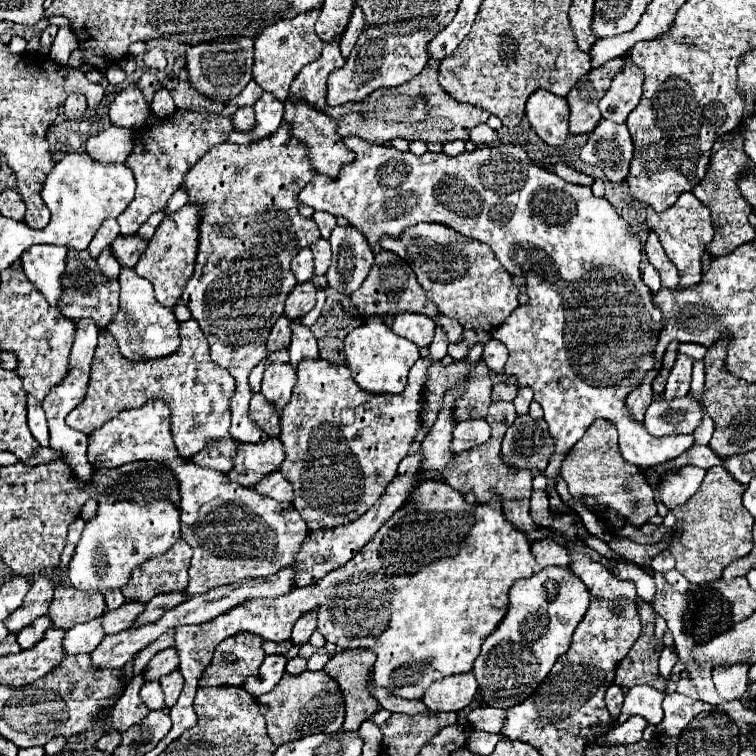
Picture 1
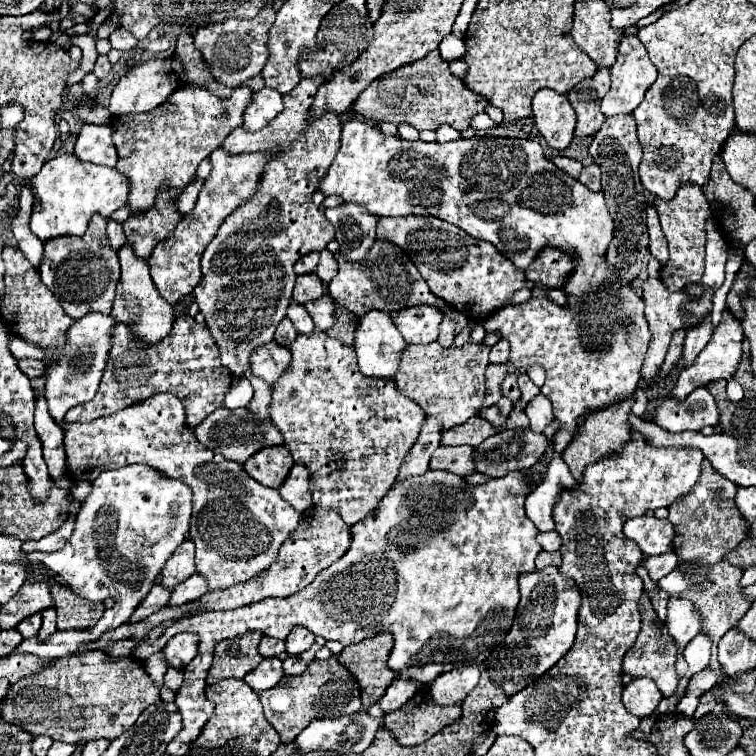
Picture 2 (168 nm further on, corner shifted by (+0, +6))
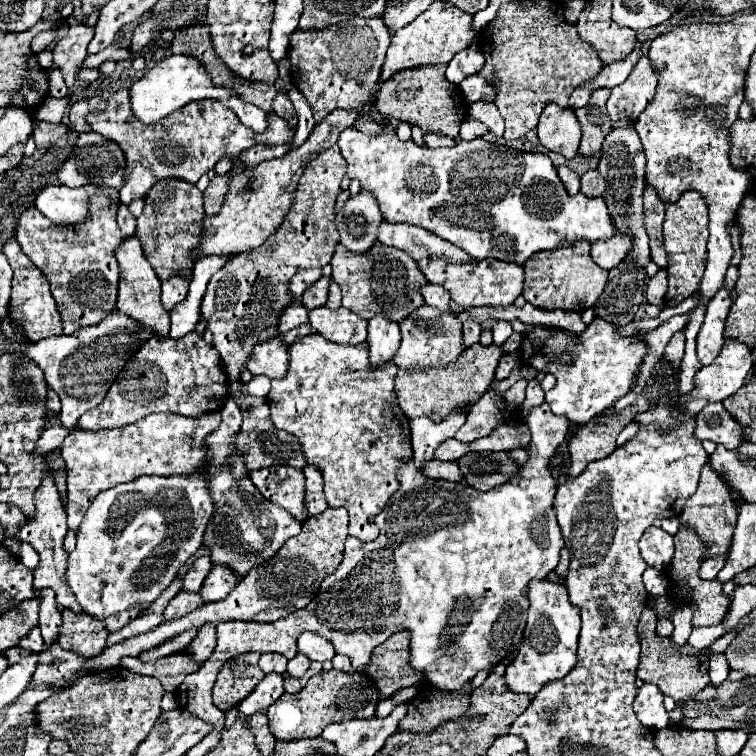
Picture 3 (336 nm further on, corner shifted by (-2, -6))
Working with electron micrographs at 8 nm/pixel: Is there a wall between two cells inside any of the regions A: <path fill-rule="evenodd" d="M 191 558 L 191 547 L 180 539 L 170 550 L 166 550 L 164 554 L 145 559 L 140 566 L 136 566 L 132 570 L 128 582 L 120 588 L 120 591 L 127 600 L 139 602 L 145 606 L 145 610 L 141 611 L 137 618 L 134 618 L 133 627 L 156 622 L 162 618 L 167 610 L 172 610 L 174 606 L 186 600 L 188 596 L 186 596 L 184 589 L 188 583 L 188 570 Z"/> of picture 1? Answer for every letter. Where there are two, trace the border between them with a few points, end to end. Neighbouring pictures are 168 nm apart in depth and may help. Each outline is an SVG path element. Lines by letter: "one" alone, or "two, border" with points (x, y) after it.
A: two, border (183, 591), (175, 590), (157, 593), (143, 604)

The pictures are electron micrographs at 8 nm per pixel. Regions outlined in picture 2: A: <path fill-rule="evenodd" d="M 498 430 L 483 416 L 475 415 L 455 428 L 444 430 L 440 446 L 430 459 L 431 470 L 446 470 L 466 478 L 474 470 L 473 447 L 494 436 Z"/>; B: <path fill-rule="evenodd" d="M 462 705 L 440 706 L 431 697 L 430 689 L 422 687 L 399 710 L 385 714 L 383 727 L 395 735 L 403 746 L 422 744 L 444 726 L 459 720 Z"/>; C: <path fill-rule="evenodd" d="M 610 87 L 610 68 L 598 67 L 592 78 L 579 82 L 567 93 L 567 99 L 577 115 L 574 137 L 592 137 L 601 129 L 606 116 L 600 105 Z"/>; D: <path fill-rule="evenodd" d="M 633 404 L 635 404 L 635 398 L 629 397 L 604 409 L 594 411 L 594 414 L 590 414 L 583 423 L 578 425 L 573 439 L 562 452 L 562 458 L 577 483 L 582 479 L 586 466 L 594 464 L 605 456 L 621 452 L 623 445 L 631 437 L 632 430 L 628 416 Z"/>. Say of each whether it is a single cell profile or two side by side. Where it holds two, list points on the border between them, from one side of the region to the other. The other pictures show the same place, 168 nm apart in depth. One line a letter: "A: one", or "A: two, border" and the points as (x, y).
A: two, border (440, 445), (468, 444), (472, 447)
B: one
C: one
D: one

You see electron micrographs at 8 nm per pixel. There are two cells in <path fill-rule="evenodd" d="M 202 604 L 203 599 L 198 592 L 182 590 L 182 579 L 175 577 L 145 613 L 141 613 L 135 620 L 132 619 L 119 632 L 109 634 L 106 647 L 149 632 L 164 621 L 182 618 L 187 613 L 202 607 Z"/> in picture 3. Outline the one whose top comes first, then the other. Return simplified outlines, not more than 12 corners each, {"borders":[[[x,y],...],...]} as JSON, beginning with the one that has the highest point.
{"borders":[[[174,578],[145,613],[119,632],[110,633],[106,647],[142,635],[163,623],[167,603],[182,589]],[[181,591],[167,603],[163,621],[202,607],[198,592]]]}

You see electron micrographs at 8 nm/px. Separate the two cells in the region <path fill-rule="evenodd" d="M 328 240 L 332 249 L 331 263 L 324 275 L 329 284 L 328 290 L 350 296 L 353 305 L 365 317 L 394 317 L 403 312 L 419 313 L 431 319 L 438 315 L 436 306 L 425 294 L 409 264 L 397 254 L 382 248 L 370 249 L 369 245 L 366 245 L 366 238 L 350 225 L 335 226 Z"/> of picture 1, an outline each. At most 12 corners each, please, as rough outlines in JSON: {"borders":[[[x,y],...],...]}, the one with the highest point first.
{"borders":[[[352,226],[331,232],[328,290],[361,287],[375,250]],[[375,250],[350,295],[368,316],[403,312],[433,319],[438,310],[409,264]]]}

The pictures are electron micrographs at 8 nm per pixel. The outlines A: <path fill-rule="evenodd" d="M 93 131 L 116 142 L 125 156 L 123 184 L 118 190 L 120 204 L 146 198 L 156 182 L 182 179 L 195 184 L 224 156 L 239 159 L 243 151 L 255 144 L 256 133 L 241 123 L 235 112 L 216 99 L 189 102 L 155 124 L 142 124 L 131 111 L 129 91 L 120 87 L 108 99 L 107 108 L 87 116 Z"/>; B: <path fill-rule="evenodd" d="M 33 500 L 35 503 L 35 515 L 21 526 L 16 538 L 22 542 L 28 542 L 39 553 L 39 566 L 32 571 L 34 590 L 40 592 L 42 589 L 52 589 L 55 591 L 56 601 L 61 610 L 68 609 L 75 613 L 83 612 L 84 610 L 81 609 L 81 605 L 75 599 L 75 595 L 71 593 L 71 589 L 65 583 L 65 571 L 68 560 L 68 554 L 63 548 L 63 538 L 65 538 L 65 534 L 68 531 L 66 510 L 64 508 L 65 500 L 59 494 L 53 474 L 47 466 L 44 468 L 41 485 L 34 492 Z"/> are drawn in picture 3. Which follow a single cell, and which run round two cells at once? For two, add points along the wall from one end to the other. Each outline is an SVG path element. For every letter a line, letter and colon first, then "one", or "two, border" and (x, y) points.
A: one
B: one

